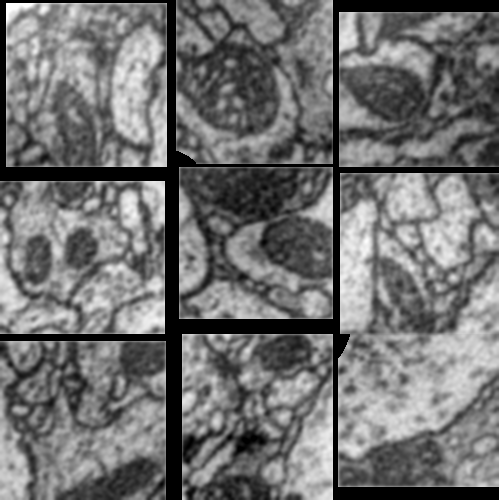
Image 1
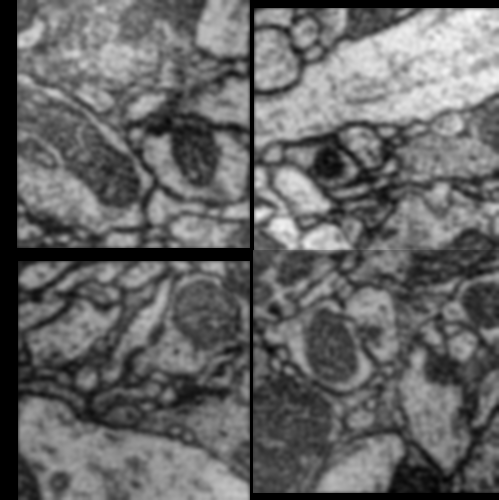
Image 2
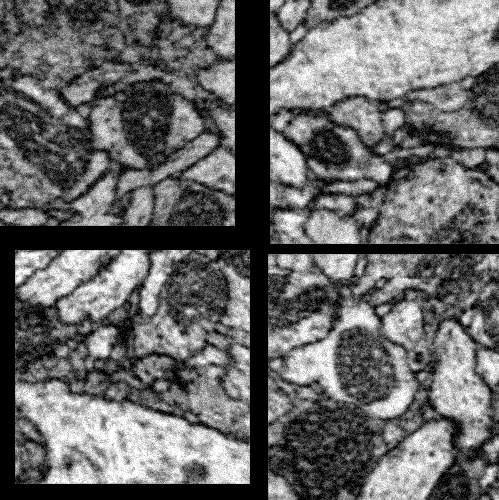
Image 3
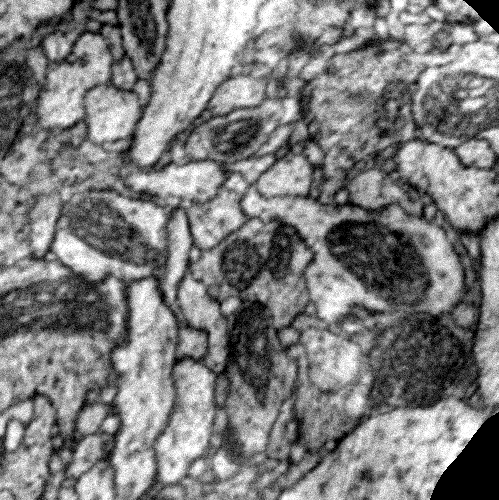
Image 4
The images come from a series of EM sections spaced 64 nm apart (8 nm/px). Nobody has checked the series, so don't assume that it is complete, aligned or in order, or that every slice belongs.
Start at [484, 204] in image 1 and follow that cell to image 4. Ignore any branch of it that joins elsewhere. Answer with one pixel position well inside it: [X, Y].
[37, 60]

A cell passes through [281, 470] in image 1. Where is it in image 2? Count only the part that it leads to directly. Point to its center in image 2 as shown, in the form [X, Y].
[452, 125]

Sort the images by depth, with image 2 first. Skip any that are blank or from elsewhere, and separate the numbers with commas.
2, 3, 4, 1

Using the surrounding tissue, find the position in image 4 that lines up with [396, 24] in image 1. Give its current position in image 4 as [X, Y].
[82, 290]

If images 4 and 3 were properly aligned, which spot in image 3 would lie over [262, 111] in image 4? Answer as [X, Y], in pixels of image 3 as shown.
[366, 153]

